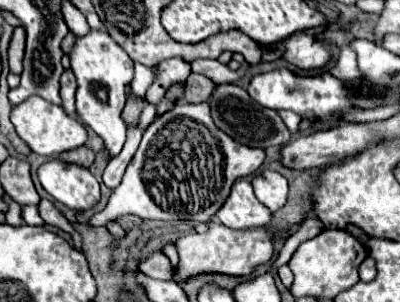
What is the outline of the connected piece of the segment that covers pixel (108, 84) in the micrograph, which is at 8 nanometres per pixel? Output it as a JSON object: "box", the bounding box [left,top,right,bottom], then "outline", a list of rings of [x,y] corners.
{"box":[70,30,134,158],"outline":[[[90,30],[86,36],[76,38],[70,50],[70,66],[78,82],[76,108],[78,118],[90,126],[102,140],[106,152],[114,158],[126,142],[126,124],[122,122],[122,106],[126,104],[126,90],[134,78],[132,58],[118,46],[106,30]]]}

